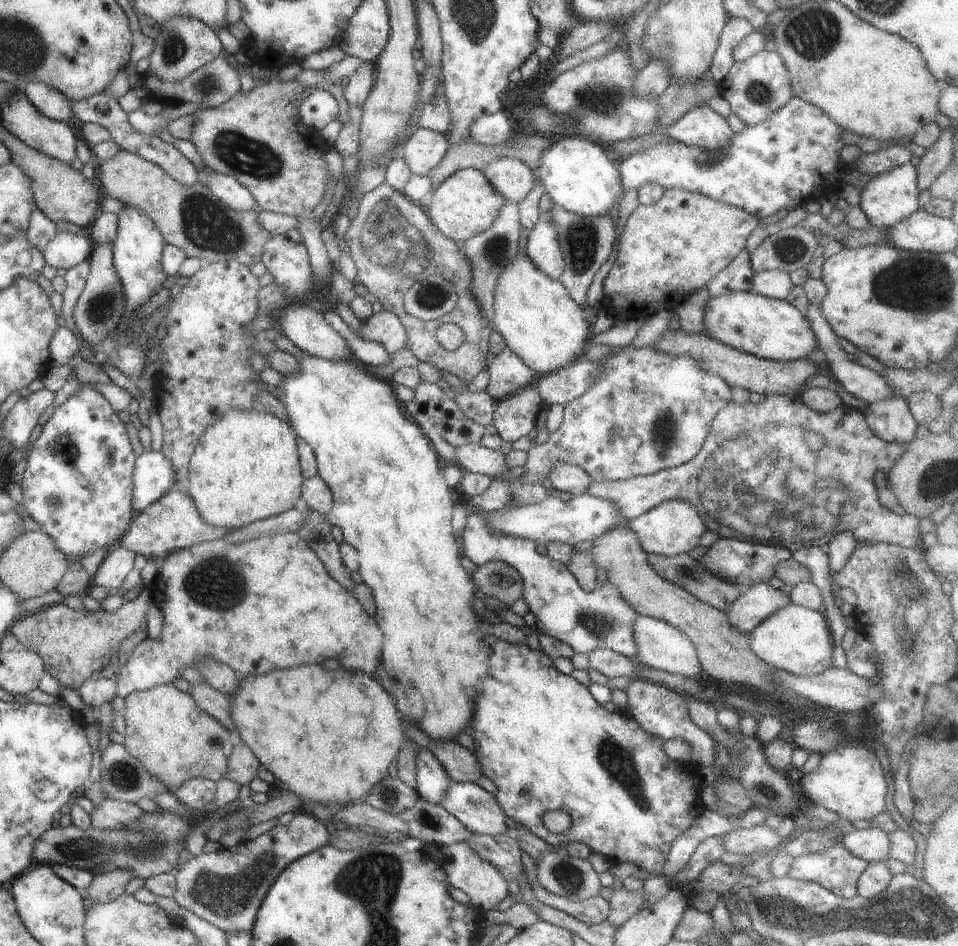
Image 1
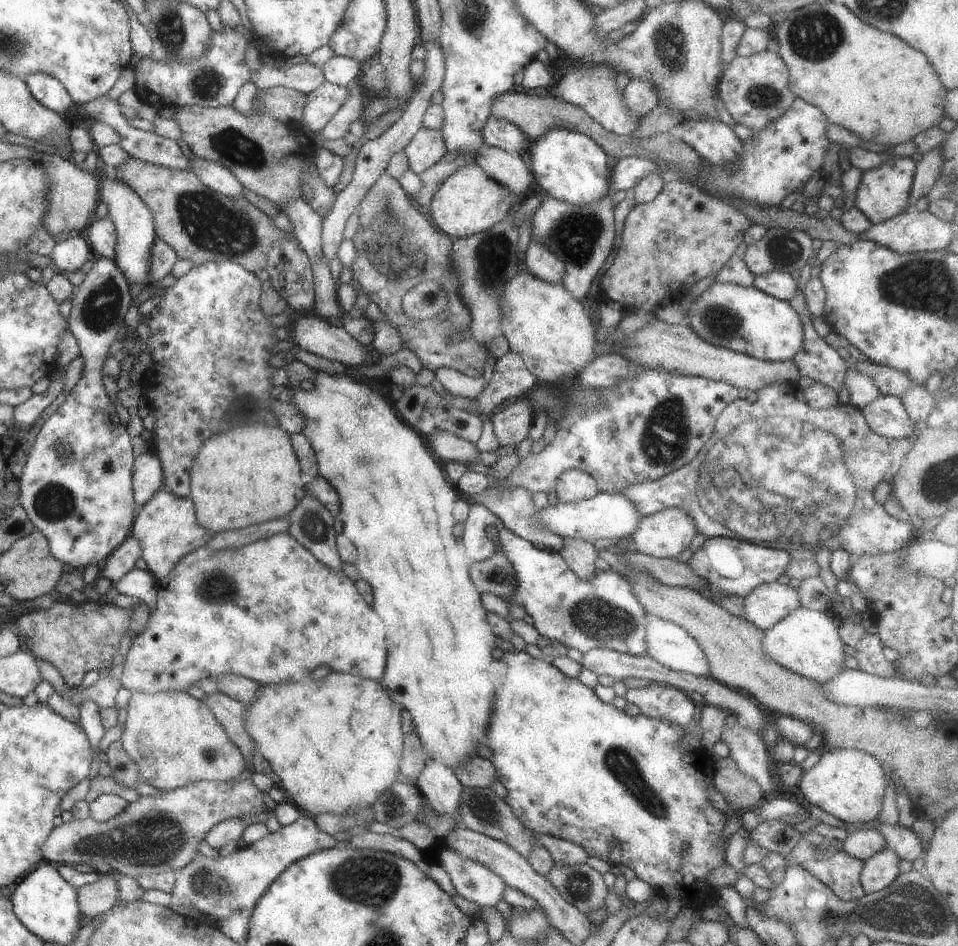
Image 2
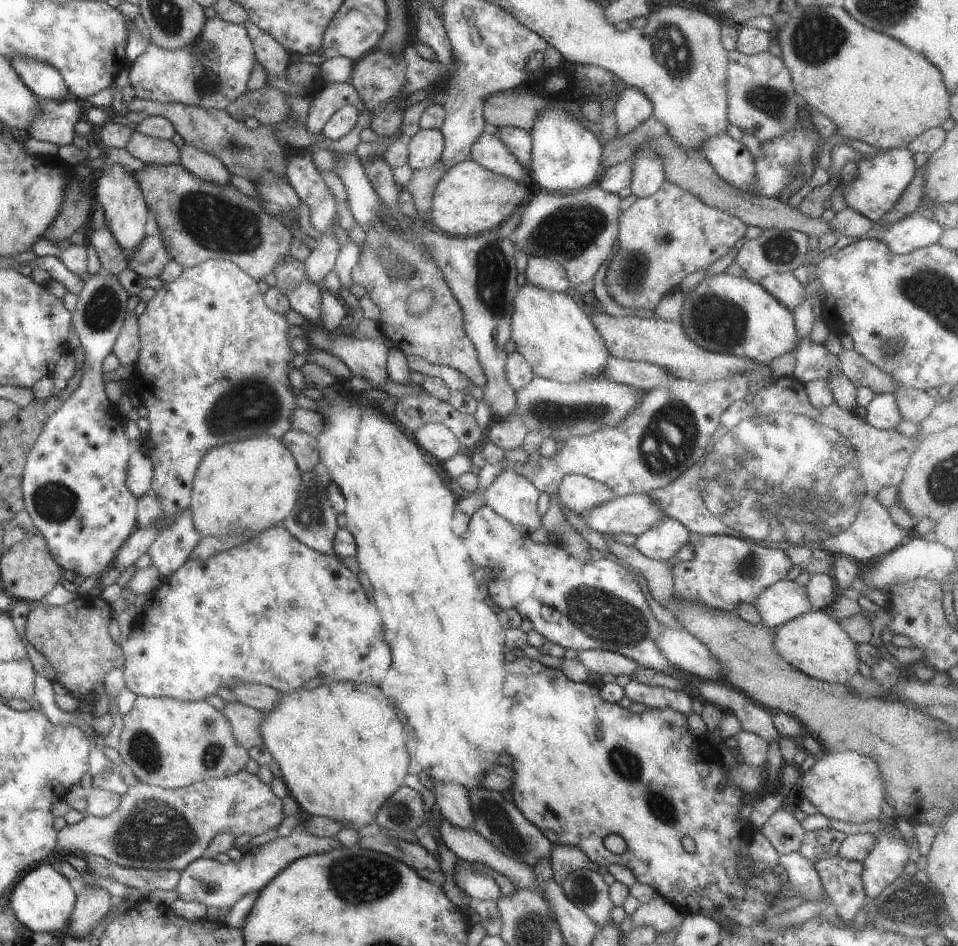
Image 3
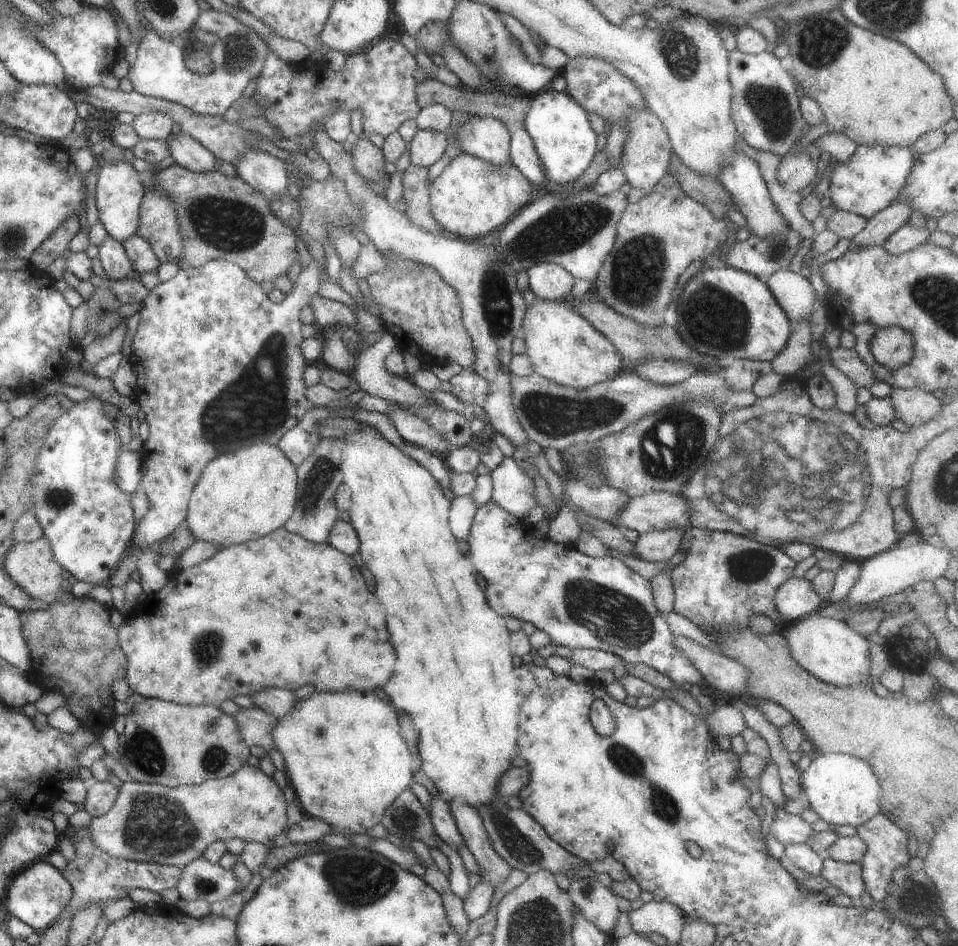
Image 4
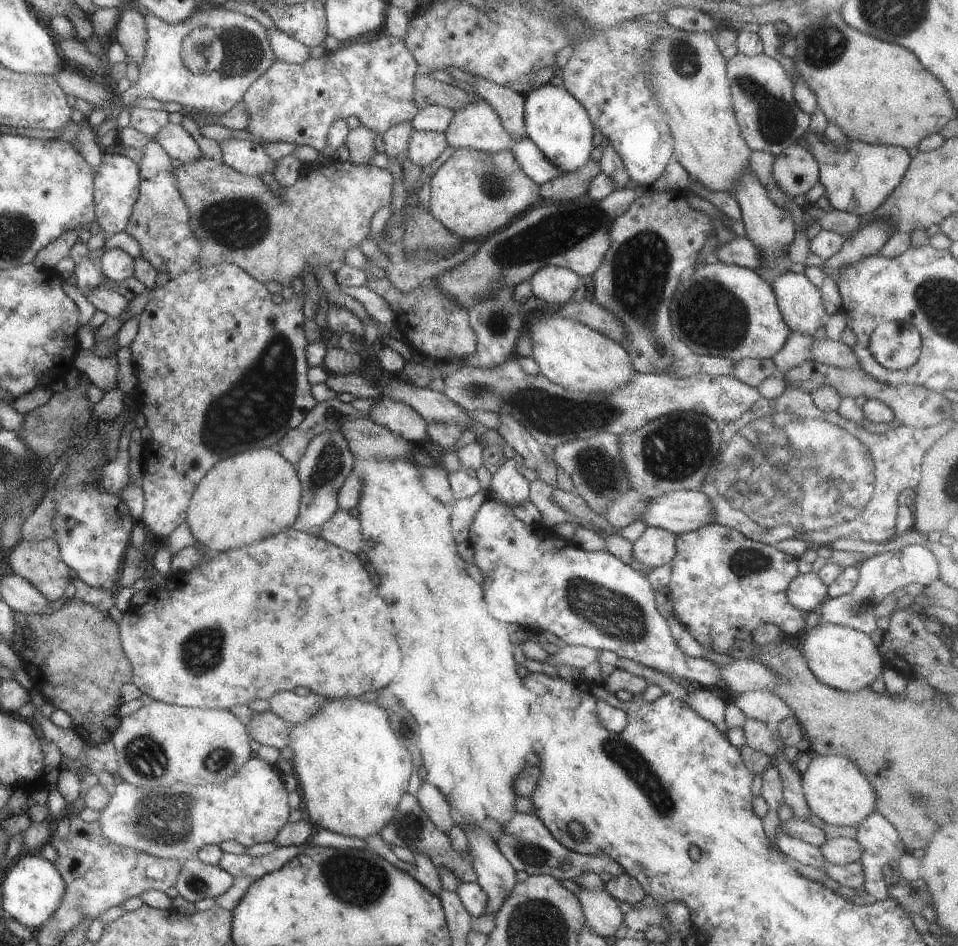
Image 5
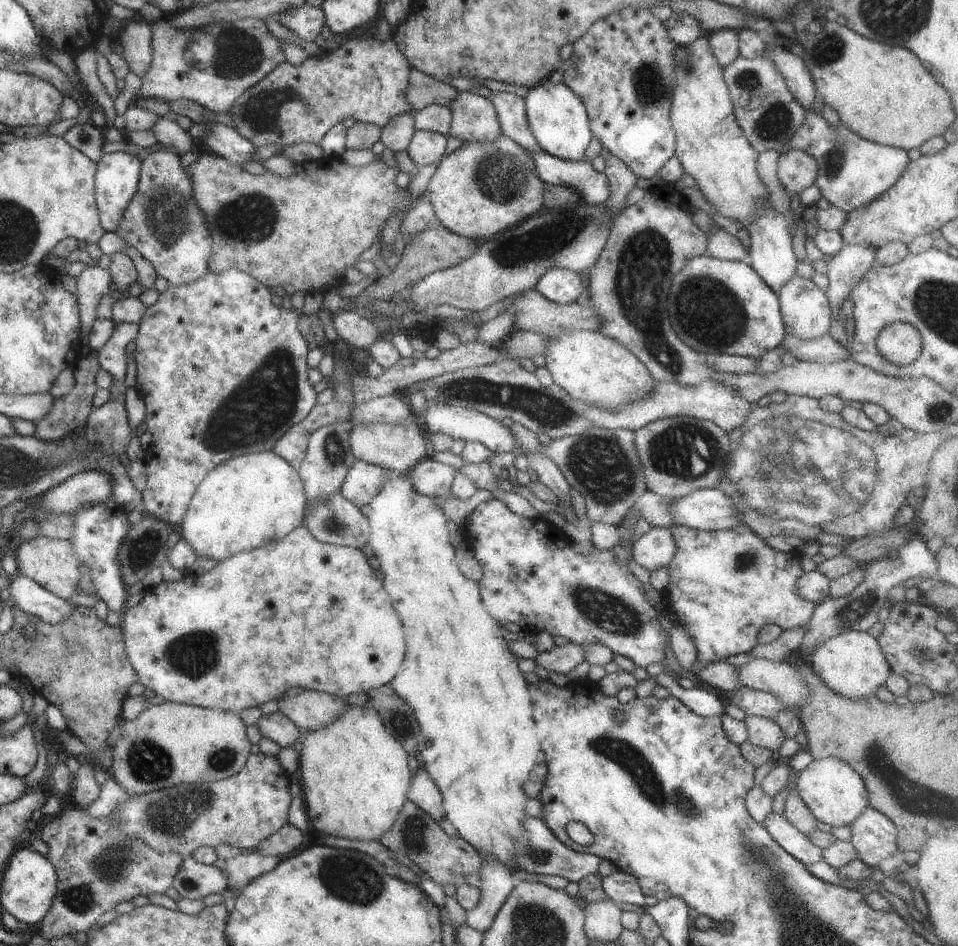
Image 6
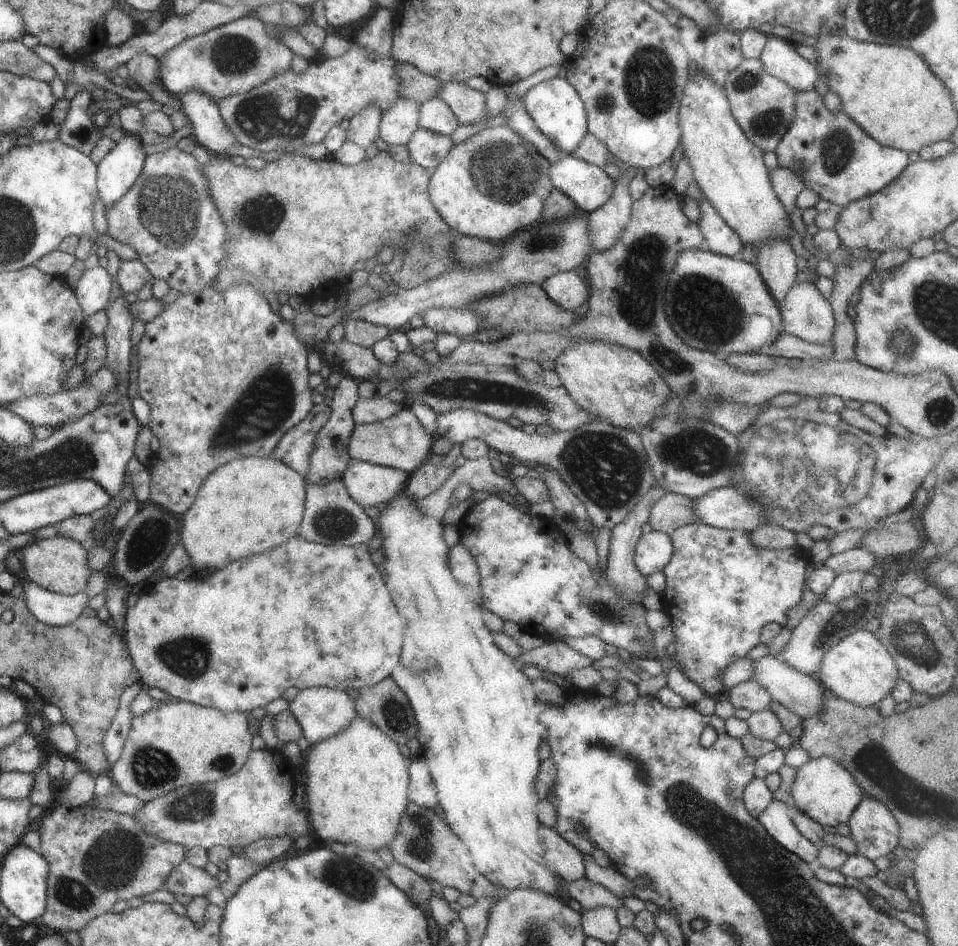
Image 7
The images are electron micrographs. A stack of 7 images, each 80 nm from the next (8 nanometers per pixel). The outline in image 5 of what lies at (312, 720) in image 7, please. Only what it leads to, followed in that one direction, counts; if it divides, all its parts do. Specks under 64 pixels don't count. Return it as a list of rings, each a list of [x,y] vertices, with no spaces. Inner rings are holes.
[[[279,690],[271,694],[270,698],[265,698],[269,706],[268,711],[289,723],[303,722],[323,704],[323,700],[323,696],[314,693],[296,696],[287,690]]]

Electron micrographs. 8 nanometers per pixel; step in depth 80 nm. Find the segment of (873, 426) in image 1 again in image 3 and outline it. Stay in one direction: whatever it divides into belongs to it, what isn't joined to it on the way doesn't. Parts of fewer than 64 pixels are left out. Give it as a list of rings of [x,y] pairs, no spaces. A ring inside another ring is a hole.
[[[879,393],[865,406],[865,423],[868,426],[895,431],[900,420],[893,393]]]

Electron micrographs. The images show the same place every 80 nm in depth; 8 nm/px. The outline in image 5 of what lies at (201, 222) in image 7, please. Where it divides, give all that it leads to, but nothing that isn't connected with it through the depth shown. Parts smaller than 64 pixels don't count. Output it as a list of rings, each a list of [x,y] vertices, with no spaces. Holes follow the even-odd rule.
[[[149,139],[149,142],[145,142],[139,149],[142,152],[138,165],[138,178],[141,180],[139,182],[139,196],[131,208],[131,216],[127,220],[124,232],[127,232],[139,244],[141,257],[152,268],[155,268],[156,272],[165,272],[169,279],[175,278],[175,276],[196,267],[195,258],[199,254],[199,242],[189,230],[189,222],[187,222],[189,214],[179,198],[179,190],[175,188],[175,178],[171,176],[171,158],[163,152],[163,148],[154,139]]]

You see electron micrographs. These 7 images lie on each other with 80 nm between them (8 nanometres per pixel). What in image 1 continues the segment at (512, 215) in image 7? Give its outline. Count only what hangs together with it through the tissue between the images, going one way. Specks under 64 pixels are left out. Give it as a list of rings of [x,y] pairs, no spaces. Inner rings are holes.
[[[418,128],[405,142],[401,158],[411,175],[427,175],[443,159],[447,150],[448,143],[443,133]],[[467,168],[457,170],[439,183],[423,209],[439,234],[459,244],[486,230],[503,204],[506,204],[505,200],[487,184],[483,174],[479,170]]]

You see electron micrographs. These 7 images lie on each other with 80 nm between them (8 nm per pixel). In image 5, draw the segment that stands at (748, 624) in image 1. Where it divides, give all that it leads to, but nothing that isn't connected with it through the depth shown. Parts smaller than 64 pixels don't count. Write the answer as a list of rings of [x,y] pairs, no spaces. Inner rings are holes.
[[[811,571],[793,578],[783,592],[789,606],[807,613],[826,600],[826,593],[825,584],[821,584],[821,580]]]

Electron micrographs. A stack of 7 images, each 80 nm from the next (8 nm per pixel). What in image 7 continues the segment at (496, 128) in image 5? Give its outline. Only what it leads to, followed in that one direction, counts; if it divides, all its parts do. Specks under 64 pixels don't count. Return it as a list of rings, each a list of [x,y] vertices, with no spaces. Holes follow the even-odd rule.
[[[464,83],[439,84],[437,97],[453,112],[457,124],[474,125],[487,121],[484,94],[467,87]]]

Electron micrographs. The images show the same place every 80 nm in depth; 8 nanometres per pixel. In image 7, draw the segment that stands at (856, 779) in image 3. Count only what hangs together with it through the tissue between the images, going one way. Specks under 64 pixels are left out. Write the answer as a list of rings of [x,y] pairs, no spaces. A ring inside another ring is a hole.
[[[827,756],[809,759],[803,766],[799,766],[789,794],[789,803],[797,810],[804,812],[813,822],[830,827],[846,823],[863,798],[861,788],[857,786],[851,772]]]

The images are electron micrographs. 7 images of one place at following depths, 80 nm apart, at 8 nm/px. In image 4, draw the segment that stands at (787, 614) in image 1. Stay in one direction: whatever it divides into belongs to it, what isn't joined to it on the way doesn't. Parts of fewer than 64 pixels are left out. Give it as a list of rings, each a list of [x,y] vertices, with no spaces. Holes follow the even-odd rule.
[[[817,610],[779,628],[789,656],[816,680],[834,686],[863,684],[869,676],[869,642],[849,630],[843,621],[823,618]]]

